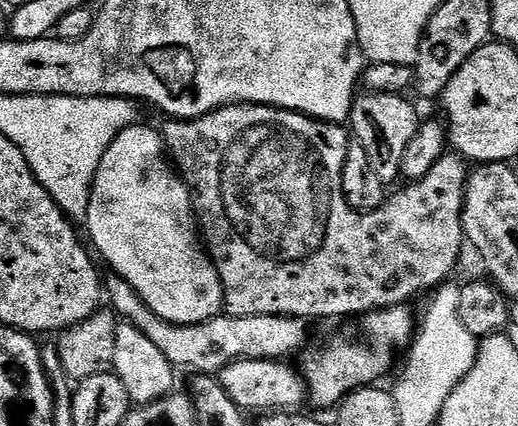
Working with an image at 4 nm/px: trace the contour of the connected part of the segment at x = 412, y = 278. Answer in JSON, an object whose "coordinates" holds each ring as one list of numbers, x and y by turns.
{"coordinates":[[226,105,223,109,214,109,211,113,205,113,202,117,193,117,190,121,179,121,170,119,165,122,166,126,161,126,160,134,162,144,168,154,169,160,172,162,173,168,176,170,179,177,190,190,190,199,192,202,192,212,196,218,197,228,200,230,201,240,204,242,205,252,208,254,213,269,217,273,217,277,222,284,222,300,224,309,229,316,232,317,247,317,248,315,272,315,273,317,296,317,299,319,311,319,310,317,350,317,370,313,373,309,386,309,390,305,401,305,409,302,409,297,414,297,417,293,422,293,425,289,429,291,437,290,438,286,447,280,446,277,454,269,454,264,458,261,458,256,462,253,462,245,464,249,464,238,462,235,462,204,464,203,464,195,466,194,466,179,468,176,468,165,463,158,457,155,444,155,437,161,430,171,419,181,412,181,403,184,403,189,399,193,391,192,386,200,376,209,369,211,359,211,353,209,344,199,342,194,342,164,346,158,346,146,348,144,348,133,341,124,331,123,329,121,315,121,313,117,305,117,302,113,293,113,287,109,277,109,271,105]]}

